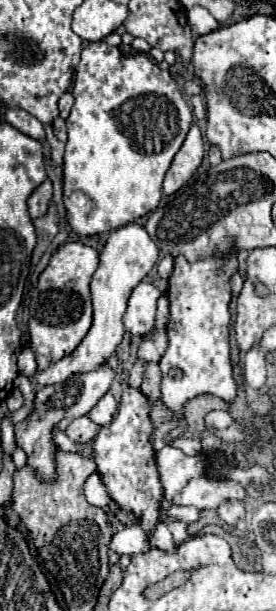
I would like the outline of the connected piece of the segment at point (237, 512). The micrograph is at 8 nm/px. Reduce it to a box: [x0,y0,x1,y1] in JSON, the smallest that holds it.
[217,501,247,525]

